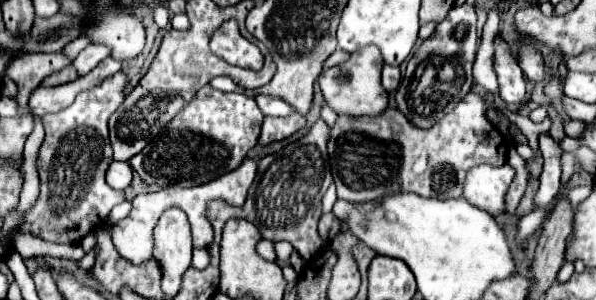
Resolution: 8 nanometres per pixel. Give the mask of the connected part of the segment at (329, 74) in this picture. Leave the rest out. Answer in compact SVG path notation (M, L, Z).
M365 47L363 51L355 51L343 65L325 69L319 75L319 87L323 91L327 105L337 115L355 115L355 117L381 115L389 103L389 95L381 85L381 69L383 69L383 57L379 55L377 47Z

